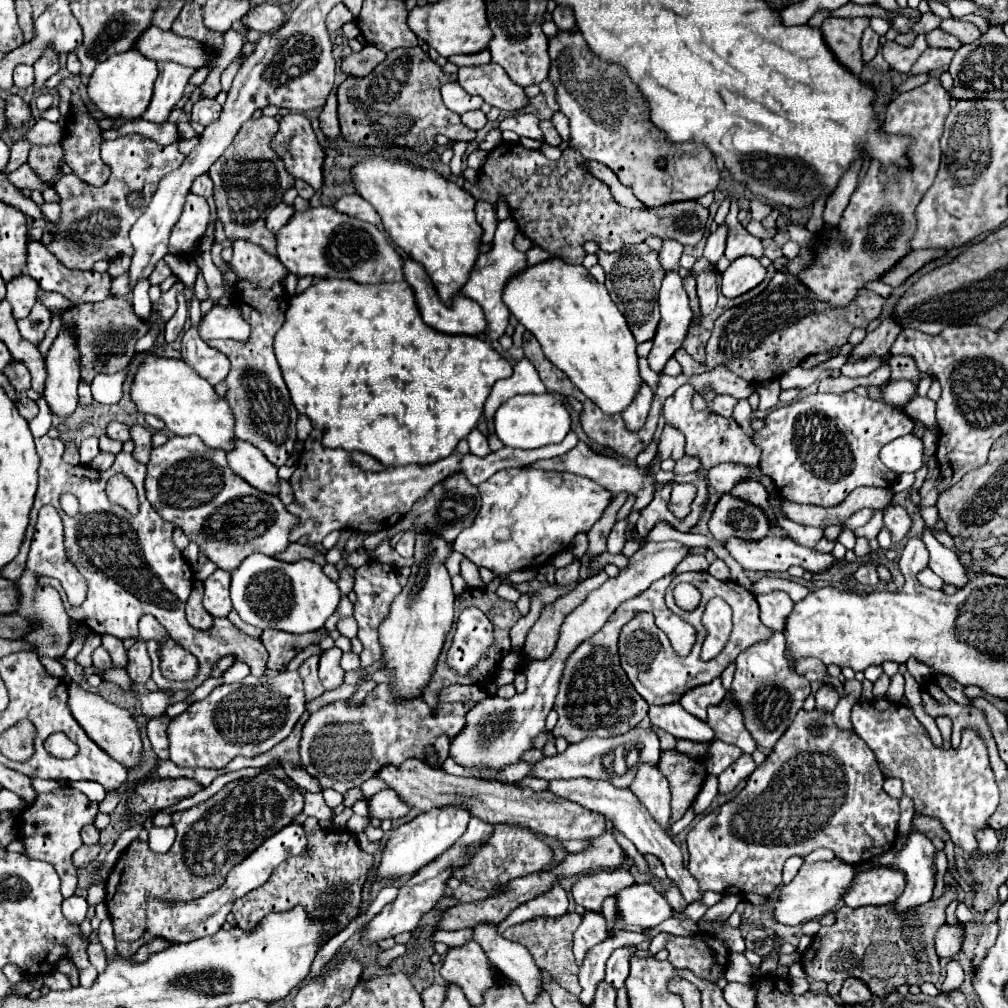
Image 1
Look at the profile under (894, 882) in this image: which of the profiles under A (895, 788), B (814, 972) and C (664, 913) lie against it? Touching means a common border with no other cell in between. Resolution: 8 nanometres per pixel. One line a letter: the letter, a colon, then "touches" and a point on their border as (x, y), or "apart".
A: apart
B: touches (868, 905)
C: apart

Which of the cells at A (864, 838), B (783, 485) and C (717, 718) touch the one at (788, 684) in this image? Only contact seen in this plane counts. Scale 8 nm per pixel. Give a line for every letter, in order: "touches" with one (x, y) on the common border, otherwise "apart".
A: touches (786, 729)
B: apart
C: touches (743, 717)

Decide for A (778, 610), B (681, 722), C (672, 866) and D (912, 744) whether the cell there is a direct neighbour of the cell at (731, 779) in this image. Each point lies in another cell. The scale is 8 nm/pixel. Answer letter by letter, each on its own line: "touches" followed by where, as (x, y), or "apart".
A: apart
B: apart
C: apart
D: apart

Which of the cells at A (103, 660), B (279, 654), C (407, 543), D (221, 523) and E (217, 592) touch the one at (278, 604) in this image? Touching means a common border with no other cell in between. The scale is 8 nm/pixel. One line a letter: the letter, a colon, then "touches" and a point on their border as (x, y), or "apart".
A: apart
B: touches (291, 632)
C: apart
D: touches (250, 555)
E: touches (229, 592)

